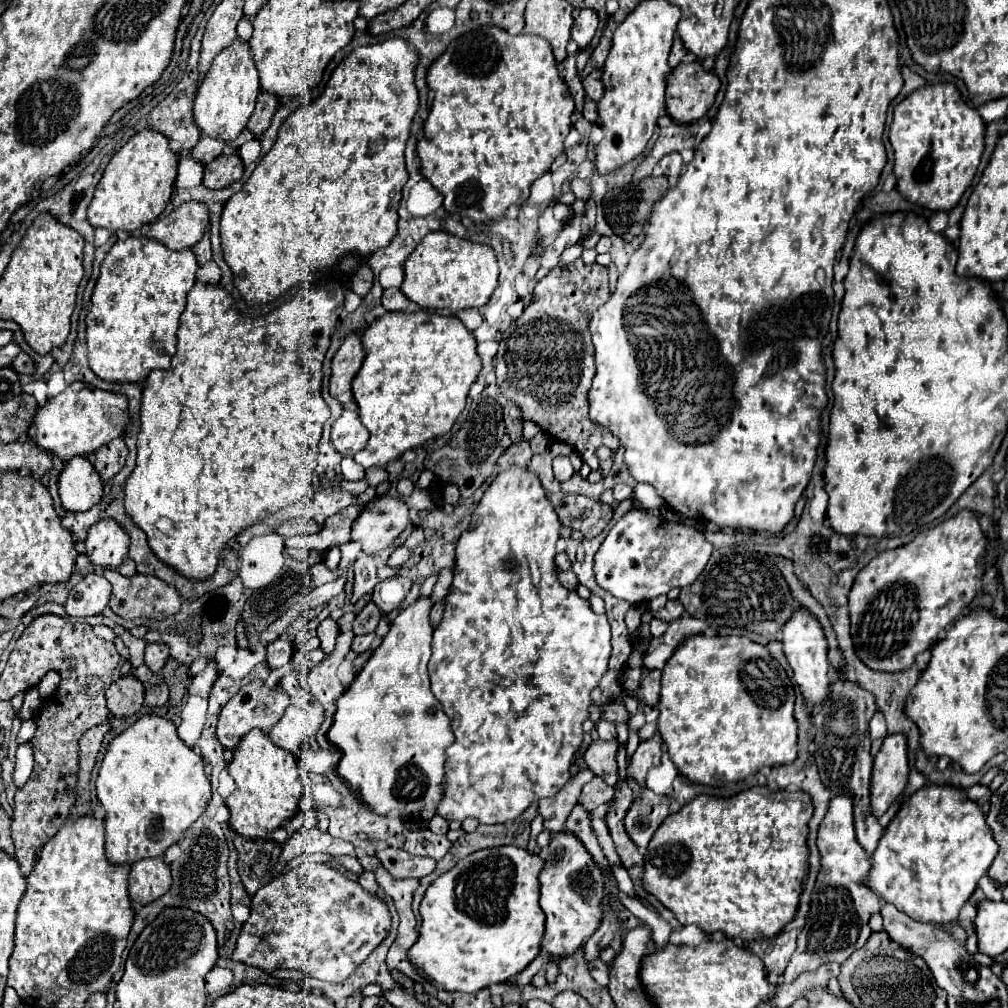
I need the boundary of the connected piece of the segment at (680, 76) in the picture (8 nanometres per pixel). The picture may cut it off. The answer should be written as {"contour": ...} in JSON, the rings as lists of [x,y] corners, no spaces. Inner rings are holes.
{"contour":[[[699,59],[679,63],[667,75],[665,109],[677,123],[693,123],[713,105],[717,89],[719,77],[713,71],[707,71]]]}

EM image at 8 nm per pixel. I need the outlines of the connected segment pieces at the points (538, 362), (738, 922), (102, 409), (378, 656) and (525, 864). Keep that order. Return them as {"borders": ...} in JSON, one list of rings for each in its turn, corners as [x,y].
{"borders":[[[[581,259],[567,265],[565,271],[555,267],[533,289],[533,301],[525,307],[519,319],[529,331],[519,333],[519,325],[513,327],[511,337],[501,341],[495,357],[497,385],[503,397],[521,407],[523,419],[537,423],[547,435],[563,441],[579,451],[581,459],[591,467],[599,467],[595,451],[607,445],[617,451],[619,439],[607,429],[599,429],[589,417],[587,391],[595,375],[593,343],[589,337],[591,313],[609,299],[607,267],[593,263],[585,265]]],[[[751,787],[747,791],[733,795],[733,797],[699,795],[693,801],[689,801],[687,805],[683,805],[681,811],[669,815],[667,821],[663,821],[663,825],[659,825],[659,829],[655,831],[655,837],[649,841],[647,855],[645,855],[645,877],[643,877],[645,889],[649,893],[653,893],[669,911],[673,911],[679,923],[683,923],[683,925],[693,923],[703,933],[721,931],[729,939],[739,937],[739,939],[745,939],[745,941],[775,937],[775,933],[779,933],[779,929],[783,929],[789,921],[793,921],[797,905],[799,905],[799,897],[801,897],[801,891],[803,891],[803,883],[807,879],[807,823],[811,821],[811,813],[813,813],[811,797],[807,797],[807,793],[803,793],[803,791],[789,793],[789,791],[781,789],[781,791],[771,793],[765,787]]],[[[75,381],[37,411],[33,419],[33,439],[39,447],[47,449],[53,455],[59,455],[63,461],[69,461],[75,455],[95,453],[95,449],[107,445],[111,439],[123,437],[129,421],[129,401],[125,395],[93,389],[83,381]]],[[[419,597],[397,615],[381,645],[373,651],[371,659],[365,663],[365,667],[355,677],[351,687],[343,693],[343,697],[339,697],[333,725],[327,733],[329,741],[341,751],[341,761],[337,765],[339,777],[353,785],[359,791],[363,803],[377,815],[399,811],[407,821],[423,821],[435,815],[443,791],[445,749],[455,741],[449,717],[431,693],[427,671],[433,635],[429,617],[431,607],[431,597]]],[[[501,845],[487,847],[463,857],[451,871],[443,873],[427,889],[419,913],[423,925],[419,939],[409,951],[409,959],[437,987],[447,991],[475,993],[493,983],[503,983],[521,973],[541,951],[543,909],[539,905],[539,871],[543,859],[527,849]]]]}

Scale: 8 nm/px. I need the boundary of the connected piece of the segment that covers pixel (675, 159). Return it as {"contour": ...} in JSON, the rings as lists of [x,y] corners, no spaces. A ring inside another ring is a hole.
{"contour":[[[667,153],[661,161],[659,161],[659,169],[663,175],[679,175],[681,173],[681,165],[683,159],[679,153]]]}

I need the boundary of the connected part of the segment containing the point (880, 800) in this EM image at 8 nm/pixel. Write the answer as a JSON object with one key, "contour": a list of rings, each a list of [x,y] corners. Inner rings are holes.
{"contour":[[[887,735],[873,763],[871,807],[881,817],[889,805],[903,793],[909,777],[907,739],[903,735]]]}

